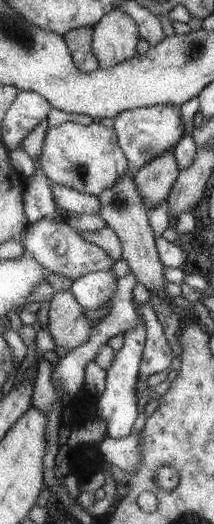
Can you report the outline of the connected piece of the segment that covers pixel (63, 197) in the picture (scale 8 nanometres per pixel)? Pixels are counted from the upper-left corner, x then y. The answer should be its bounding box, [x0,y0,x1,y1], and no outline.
[51,184,101,216]

